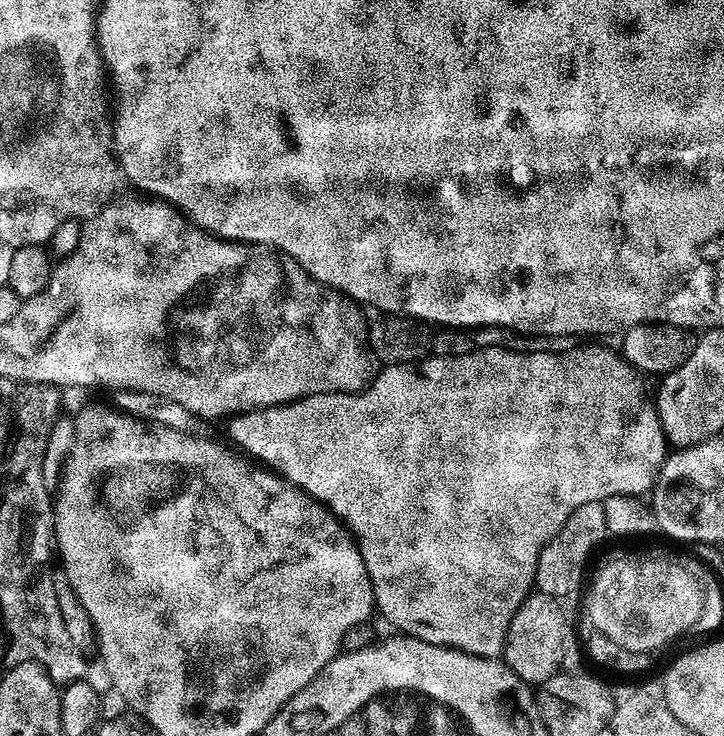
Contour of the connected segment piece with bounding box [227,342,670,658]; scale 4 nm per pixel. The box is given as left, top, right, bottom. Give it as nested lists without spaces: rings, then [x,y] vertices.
[[[584,342],[581,346],[574,346],[565,352],[515,352],[509,348],[477,348],[473,347],[471,352],[458,354],[454,358],[442,358],[441,356],[427,355],[423,360],[418,360],[414,364],[390,364],[381,367],[372,377],[372,383],[361,392],[331,392],[330,394],[314,394],[306,396],[302,400],[293,400],[291,404],[279,404],[276,408],[262,408],[254,412],[247,412],[231,417],[227,421],[228,432],[232,435],[231,443],[235,445],[241,453],[247,454],[253,461],[264,466],[271,466],[284,479],[291,484],[297,484],[304,489],[306,494],[310,494],[320,503],[325,504],[330,511],[336,515],[337,520],[344,525],[352,534],[352,539],[356,541],[358,550],[362,554],[362,562],[366,566],[366,574],[372,583],[372,603],[375,611],[380,612],[380,616],[388,624],[393,624],[397,633],[405,636],[413,636],[427,644],[445,644],[447,648],[457,648],[463,652],[469,652],[475,656],[499,657],[504,650],[504,635],[508,632],[508,626],[512,621],[513,614],[518,610],[518,606],[533,591],[534,579],[536,576],[536,563],[538,554],[562,530],[562,522],[574,514],[578,506],[586,506],[586,502],[602,502],[611,496],[634,496],[643,497],[651,493],[652,485],[656,483],[656,475],[660,472],[660,467],[664,465],[664,457],[670,451],[670,445],[664,438],[662,422],[656,413],[656,405],[653,397],[644,393],[644,384],[641,373],[637,372],[631,364],[624,361],[623,355],[619,351],[612,351],[600,342]]]

